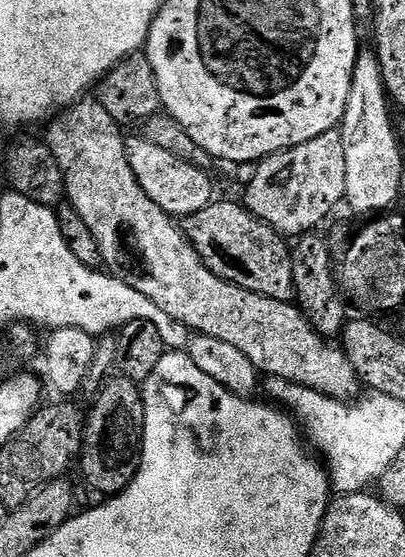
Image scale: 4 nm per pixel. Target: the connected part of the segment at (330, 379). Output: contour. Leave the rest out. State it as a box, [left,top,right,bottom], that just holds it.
[45,96,360,400]

